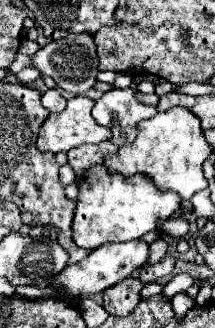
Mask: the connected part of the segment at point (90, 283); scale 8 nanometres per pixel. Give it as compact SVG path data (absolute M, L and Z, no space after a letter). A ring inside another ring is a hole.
M142 239L126 241L126 243L108 243L96 251L90 251L90 255L84 261L76 265L68 265L62 273L58 273L52 279L52 287L60 289L68 297L88 297L94 293L102 293L104 289L130 277L130 273L140 265L144 265L146 259L148 259L148 243L144 243Z

